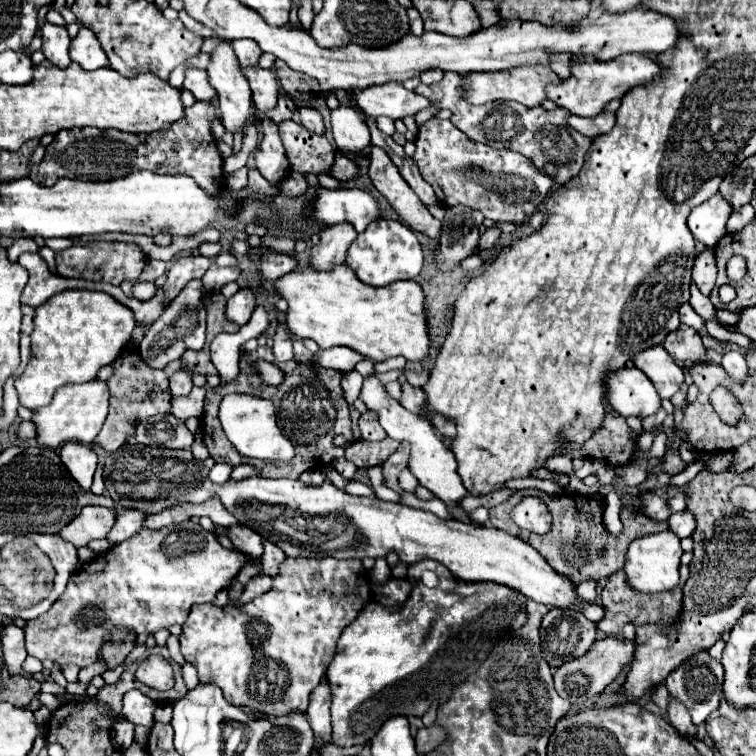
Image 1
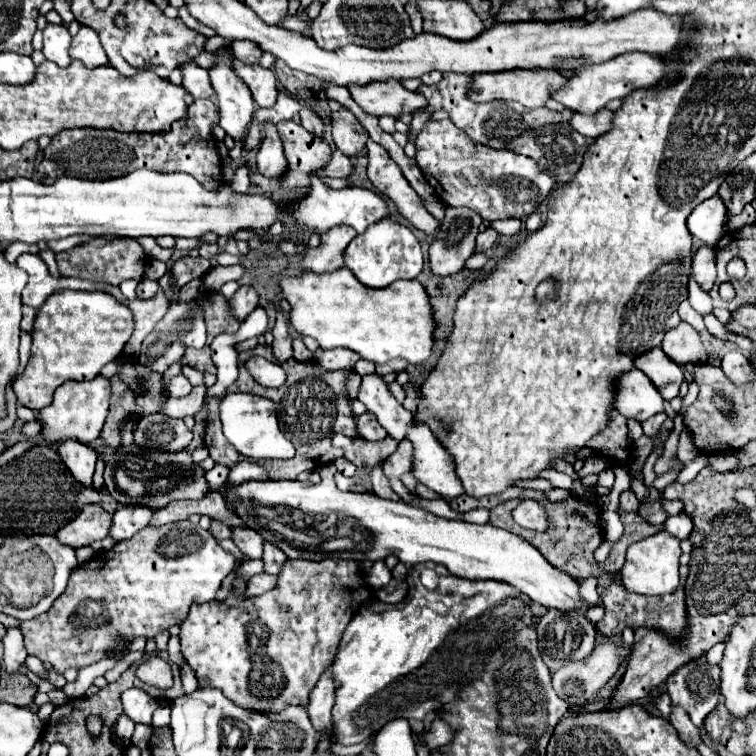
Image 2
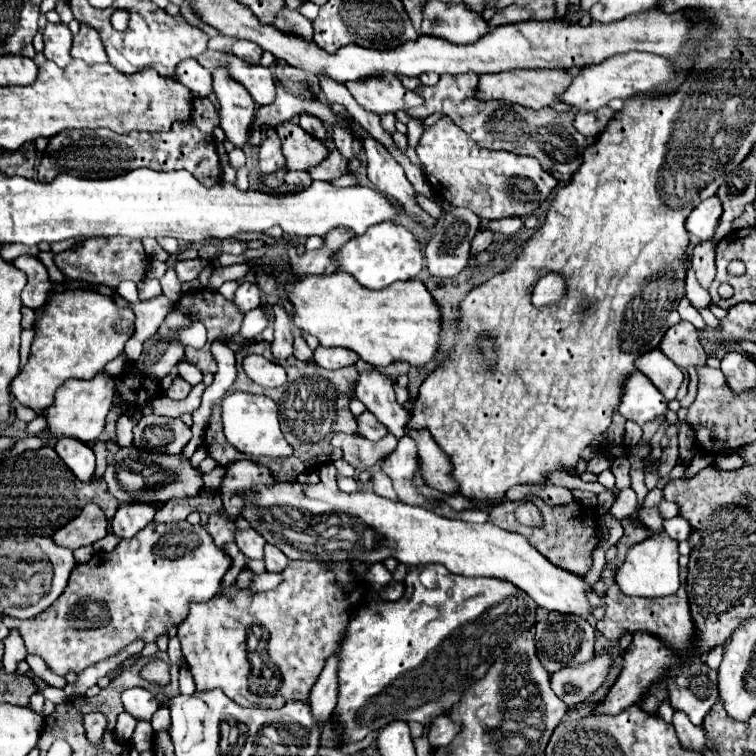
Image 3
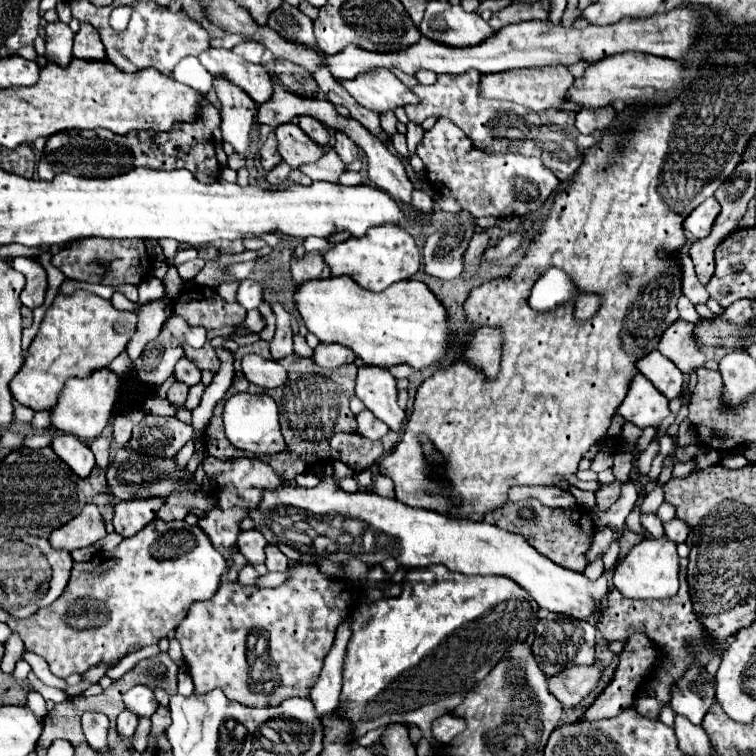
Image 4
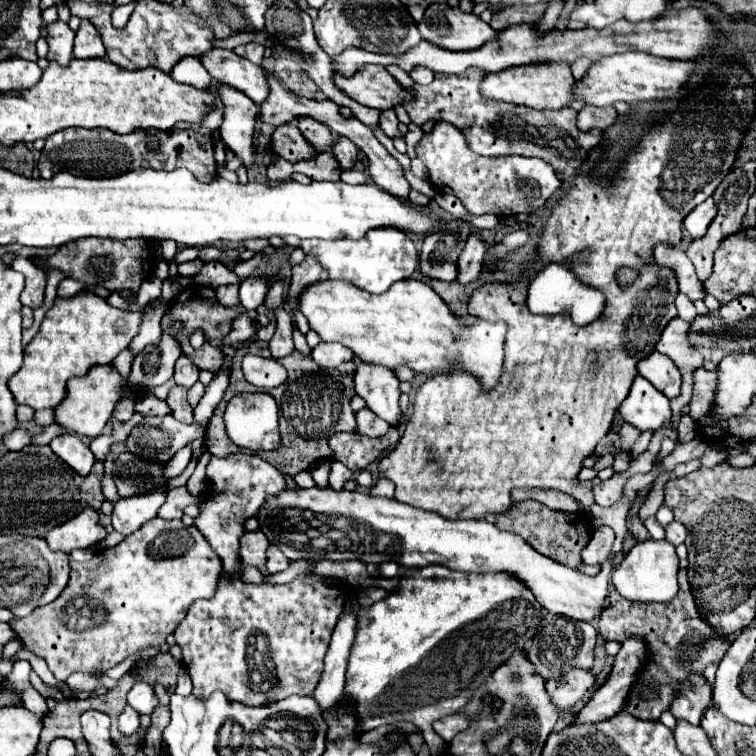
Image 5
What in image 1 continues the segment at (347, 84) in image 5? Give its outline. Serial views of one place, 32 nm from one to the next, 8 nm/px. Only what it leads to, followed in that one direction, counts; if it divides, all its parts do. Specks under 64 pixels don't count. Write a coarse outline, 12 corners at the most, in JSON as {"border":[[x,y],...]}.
{"border":[[402,84],[352,90],[368,116],[392,120],[428,108],[428,98]]}

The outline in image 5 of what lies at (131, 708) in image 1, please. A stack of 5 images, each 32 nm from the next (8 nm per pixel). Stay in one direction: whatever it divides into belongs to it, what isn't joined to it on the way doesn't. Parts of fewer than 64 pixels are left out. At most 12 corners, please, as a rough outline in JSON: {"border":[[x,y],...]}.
{"border":[[134,674],[128,704],[140,714],[152,714],[158,696]]}

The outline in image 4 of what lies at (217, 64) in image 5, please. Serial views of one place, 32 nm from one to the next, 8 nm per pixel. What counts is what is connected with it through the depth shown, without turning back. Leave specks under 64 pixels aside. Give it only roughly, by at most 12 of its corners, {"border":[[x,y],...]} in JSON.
{"border":[[208,48],[198,60],[256,104],[272,94],[268,70],[232,50]]}

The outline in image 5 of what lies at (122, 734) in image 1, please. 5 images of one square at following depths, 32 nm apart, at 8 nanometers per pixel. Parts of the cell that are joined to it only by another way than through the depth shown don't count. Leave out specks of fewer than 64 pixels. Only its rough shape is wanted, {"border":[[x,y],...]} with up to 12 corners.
{"border":[[124,708],[118,718],[120,730],[132,734],[140,726],[140,714]]}

